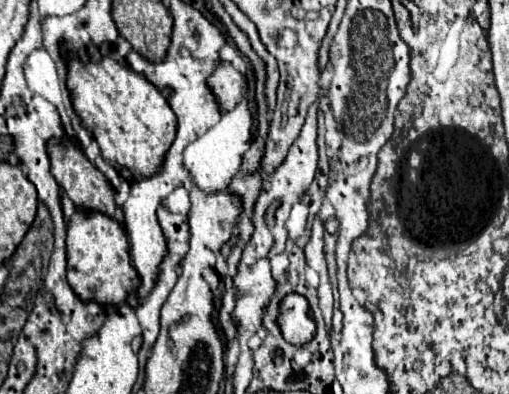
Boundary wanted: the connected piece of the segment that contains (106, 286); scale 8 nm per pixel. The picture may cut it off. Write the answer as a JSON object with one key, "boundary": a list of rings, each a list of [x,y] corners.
{"boundary":[[[73,213],[67,227],[67,281],[83,303],[109,303],[111,307],[119,307],[139,289],[141,279],[131,265],[127,235],[115,219],[101,213]]]}

